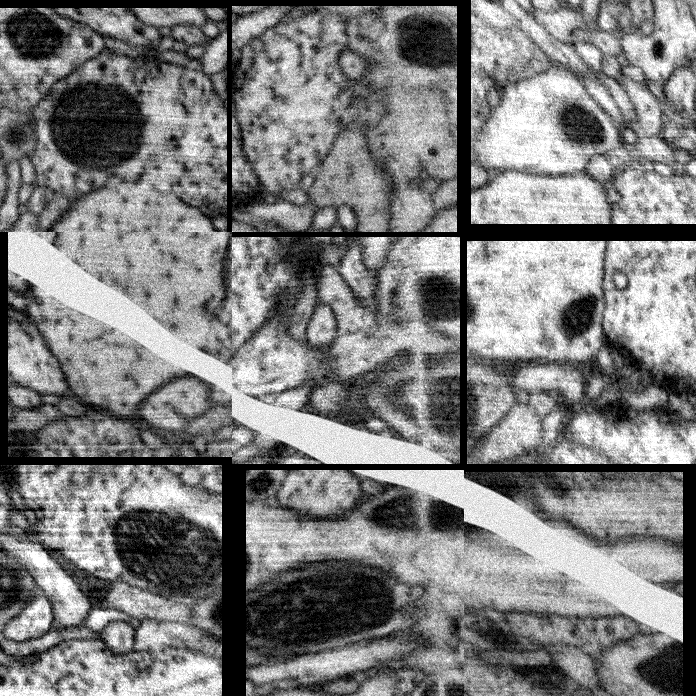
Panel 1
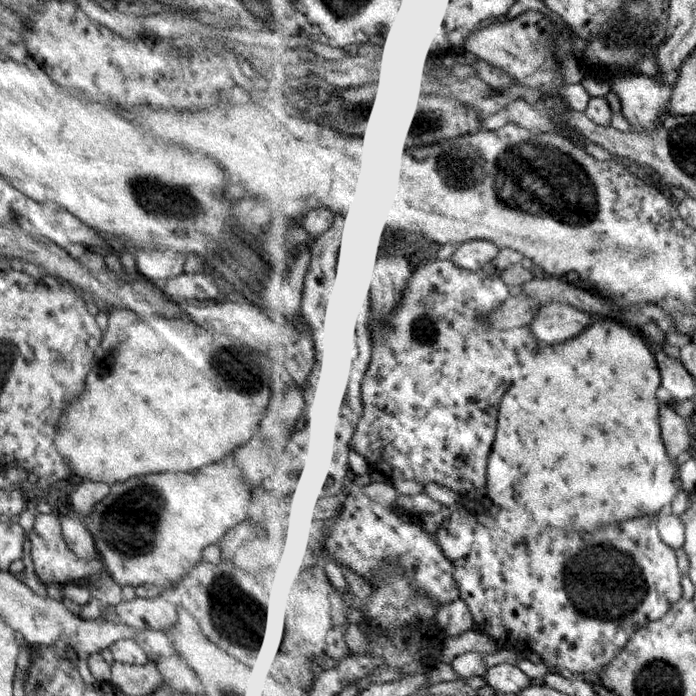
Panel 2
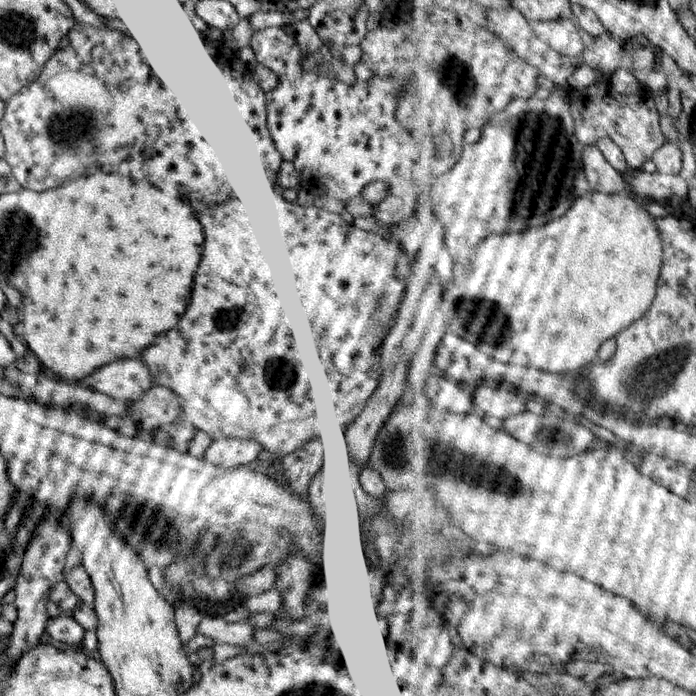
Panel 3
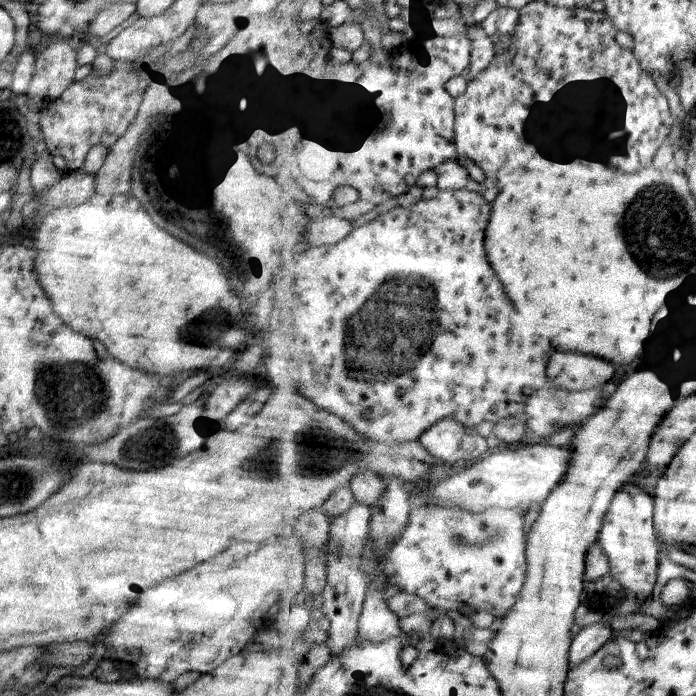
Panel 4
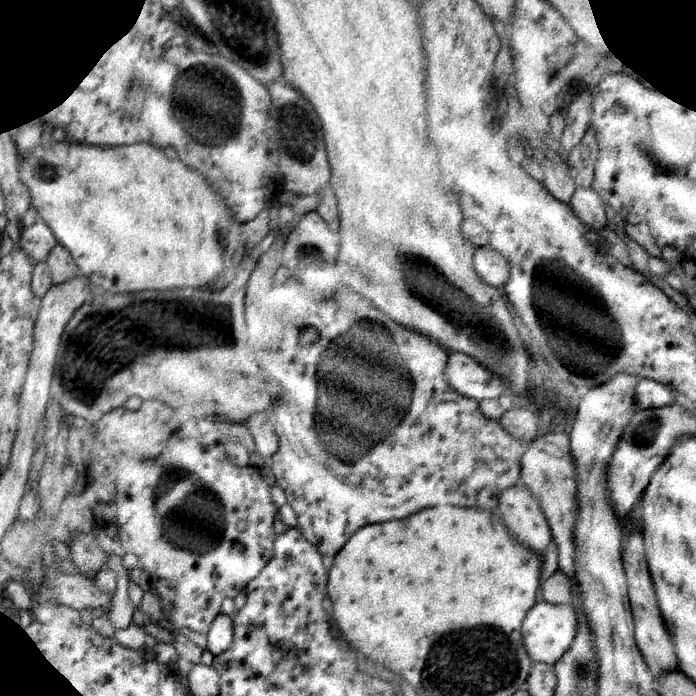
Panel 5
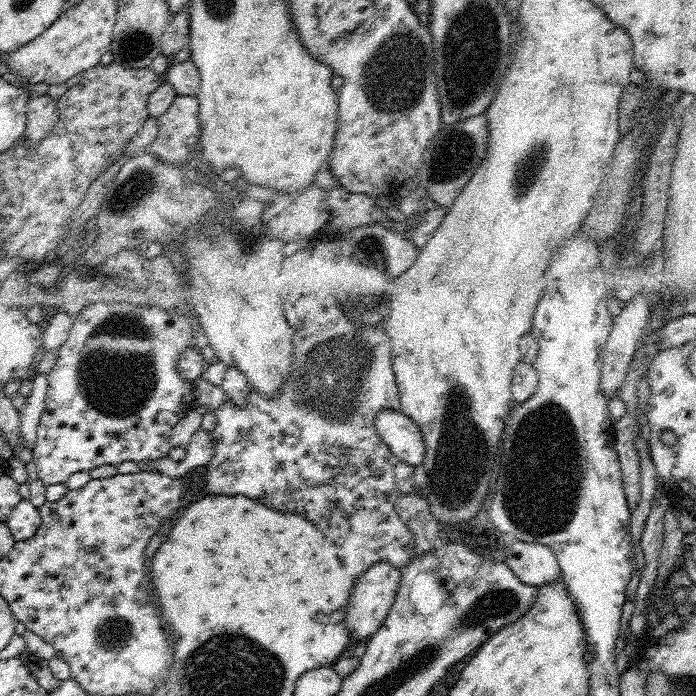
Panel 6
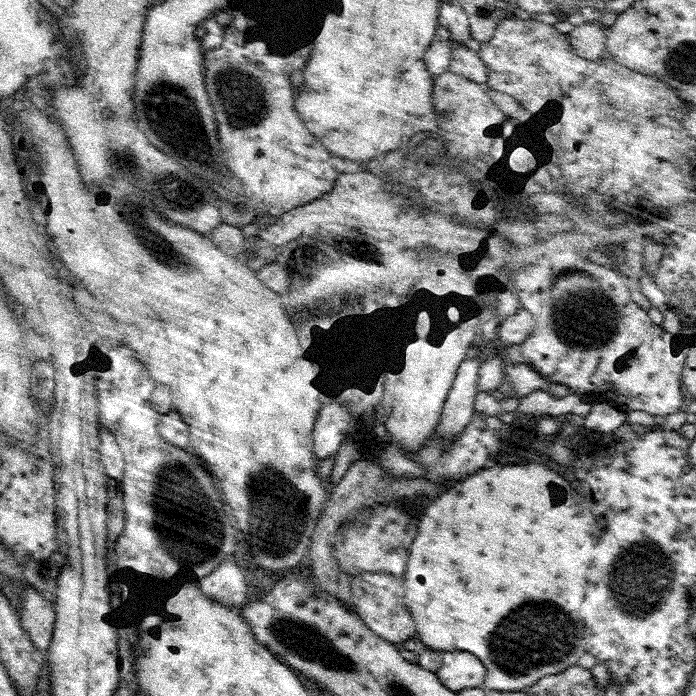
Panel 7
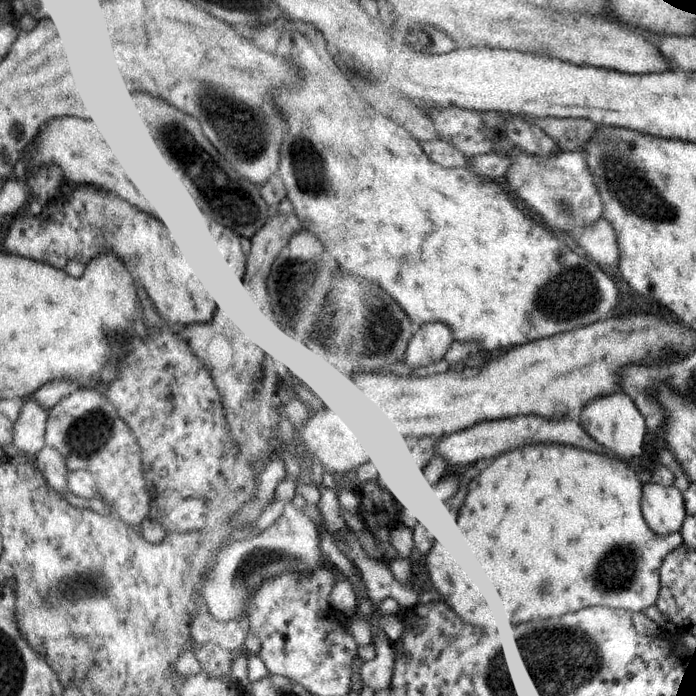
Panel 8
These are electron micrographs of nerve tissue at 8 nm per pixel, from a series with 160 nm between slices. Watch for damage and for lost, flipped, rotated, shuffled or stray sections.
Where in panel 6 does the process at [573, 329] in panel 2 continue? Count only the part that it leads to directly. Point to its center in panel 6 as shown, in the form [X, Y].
[375, 594]

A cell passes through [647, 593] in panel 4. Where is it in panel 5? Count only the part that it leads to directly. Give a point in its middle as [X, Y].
[641, 451]

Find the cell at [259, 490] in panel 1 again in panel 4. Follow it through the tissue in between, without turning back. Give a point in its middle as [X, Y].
[447, 439]

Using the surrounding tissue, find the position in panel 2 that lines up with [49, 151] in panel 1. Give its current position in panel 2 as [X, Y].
[649, 562]

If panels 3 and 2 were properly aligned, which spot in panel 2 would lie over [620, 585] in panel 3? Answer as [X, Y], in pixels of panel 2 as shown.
[83, 98]

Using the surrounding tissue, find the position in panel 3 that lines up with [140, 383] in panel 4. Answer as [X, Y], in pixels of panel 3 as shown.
[568, 378]

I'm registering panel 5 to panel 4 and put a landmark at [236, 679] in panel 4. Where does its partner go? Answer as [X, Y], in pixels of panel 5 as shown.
[522, 45]

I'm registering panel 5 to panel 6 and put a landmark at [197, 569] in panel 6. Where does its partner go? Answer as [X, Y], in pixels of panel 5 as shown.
[372, 615]

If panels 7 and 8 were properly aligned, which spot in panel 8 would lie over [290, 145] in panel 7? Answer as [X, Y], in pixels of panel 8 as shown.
[145, 269]

